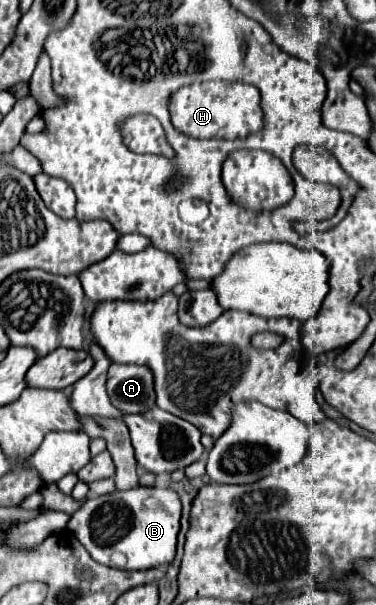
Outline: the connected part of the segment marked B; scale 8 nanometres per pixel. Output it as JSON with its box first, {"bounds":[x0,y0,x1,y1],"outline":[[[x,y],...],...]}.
{"bounds":[67,487,181,571],"outline":[[[135,487],[129,491],[89,497],[81,509],[71,515],[67,527],[97,563],[105,565],[105,549],[109,547],[109,551],[117,551],[125,557],[123,569],[145,571],[159,565],[169,565],[173,561],[179,517],[181,501],[177,493],[161,487]]]}

